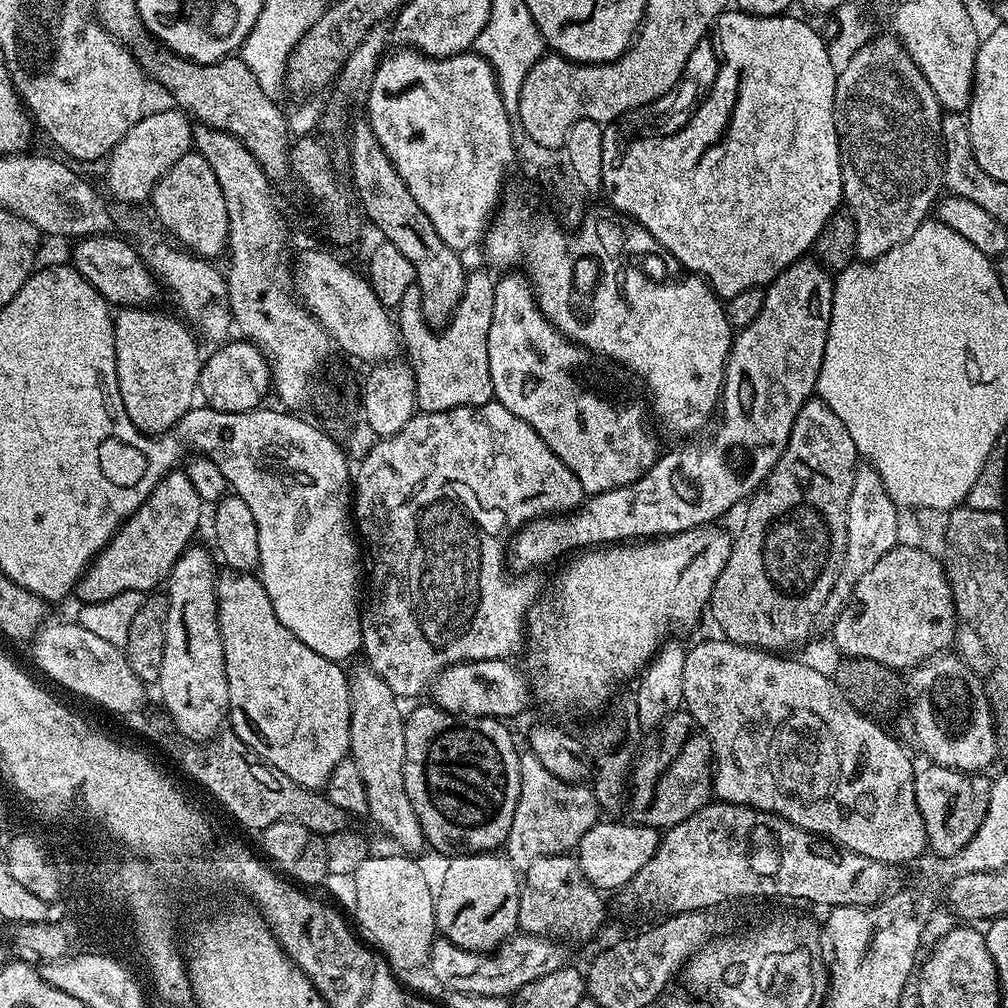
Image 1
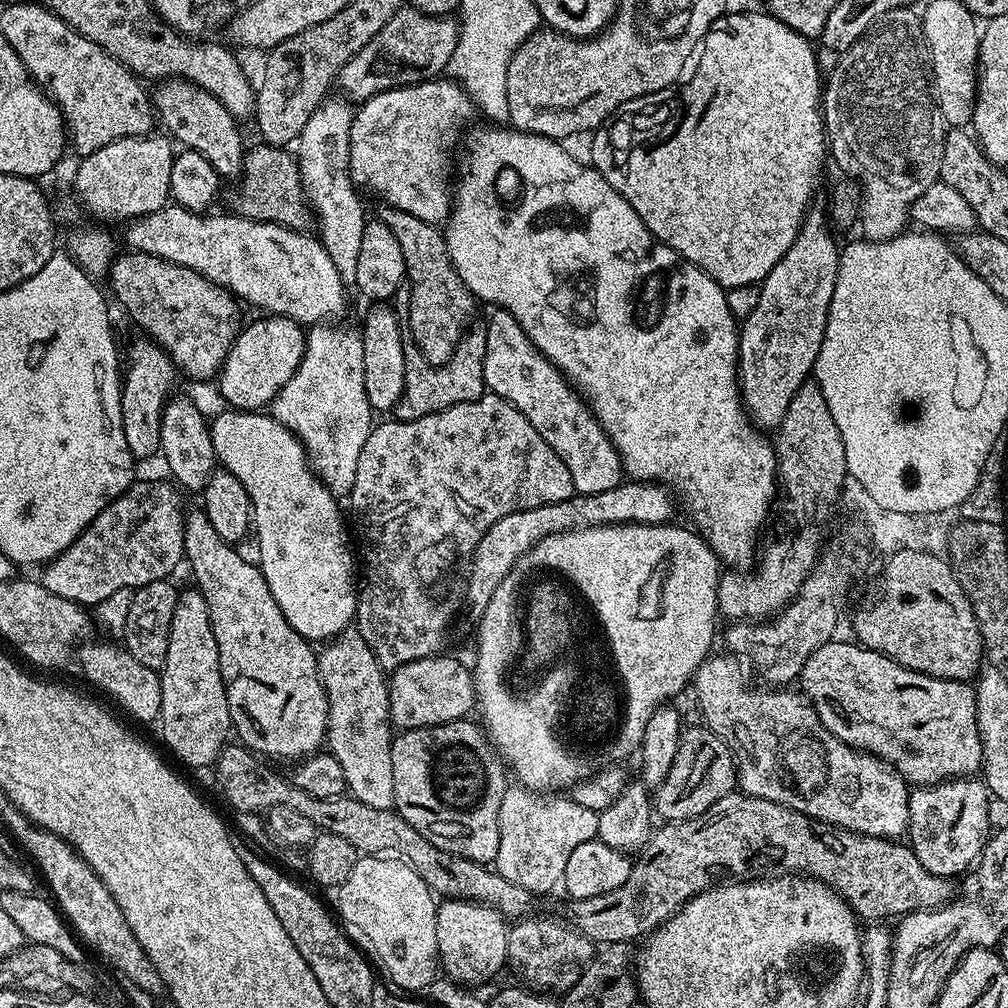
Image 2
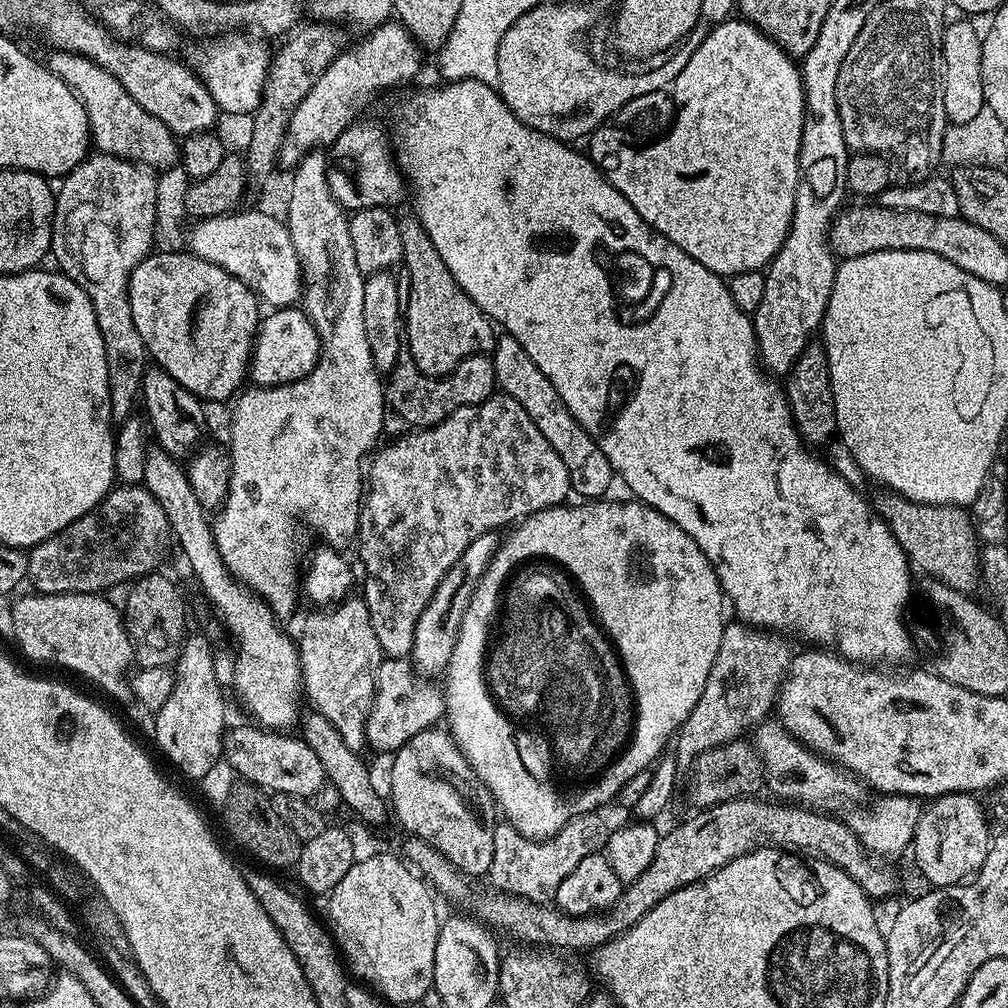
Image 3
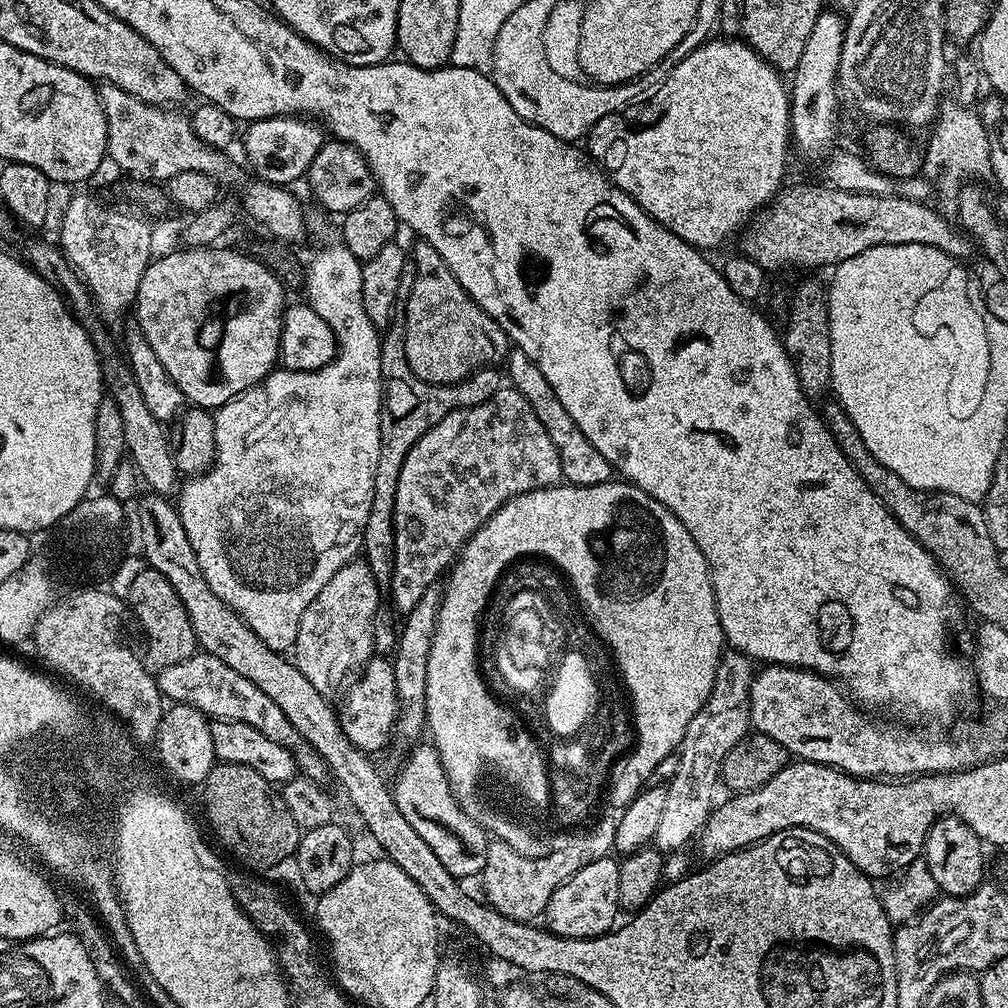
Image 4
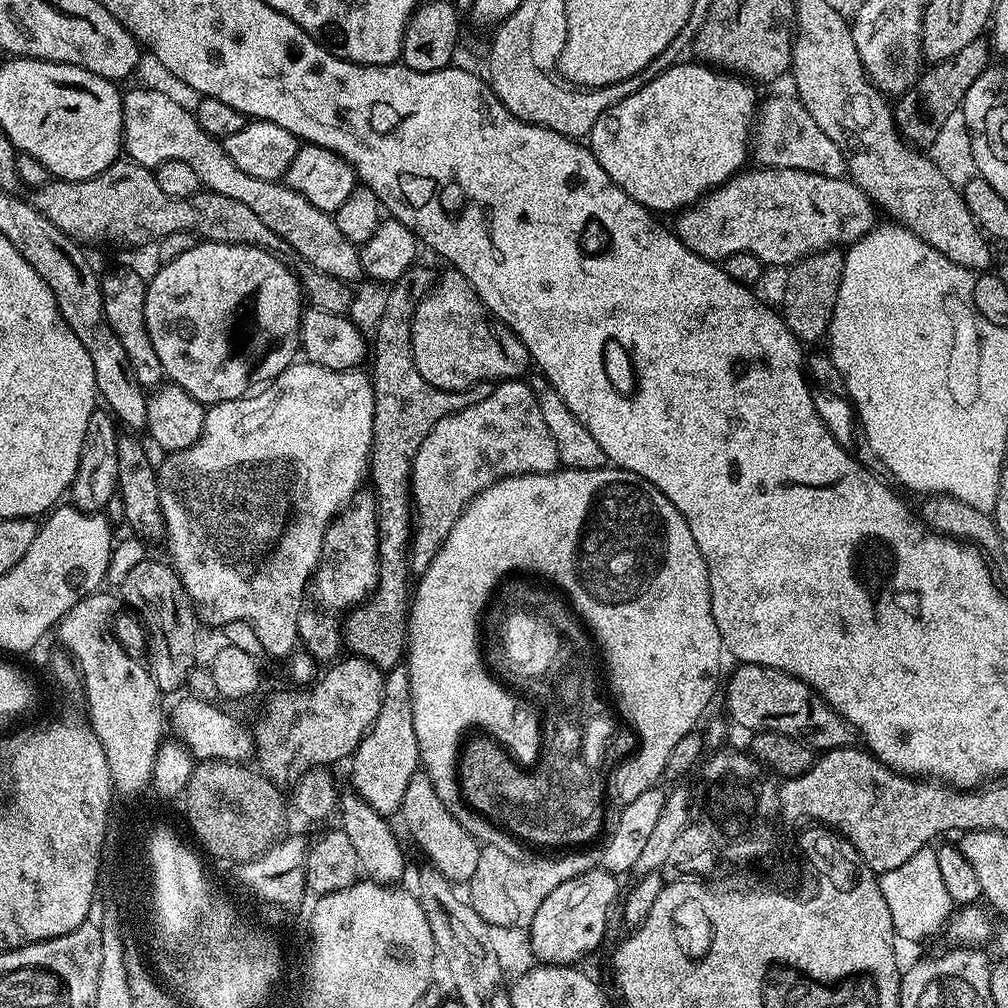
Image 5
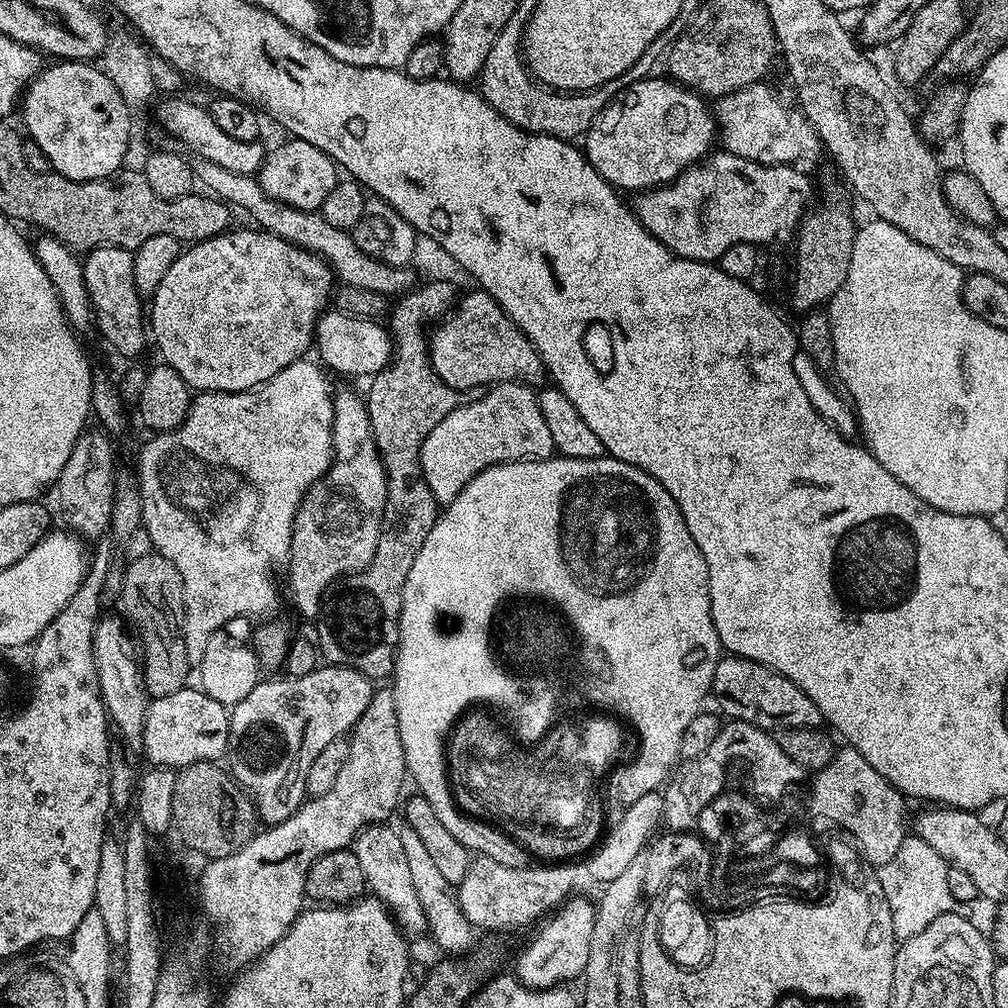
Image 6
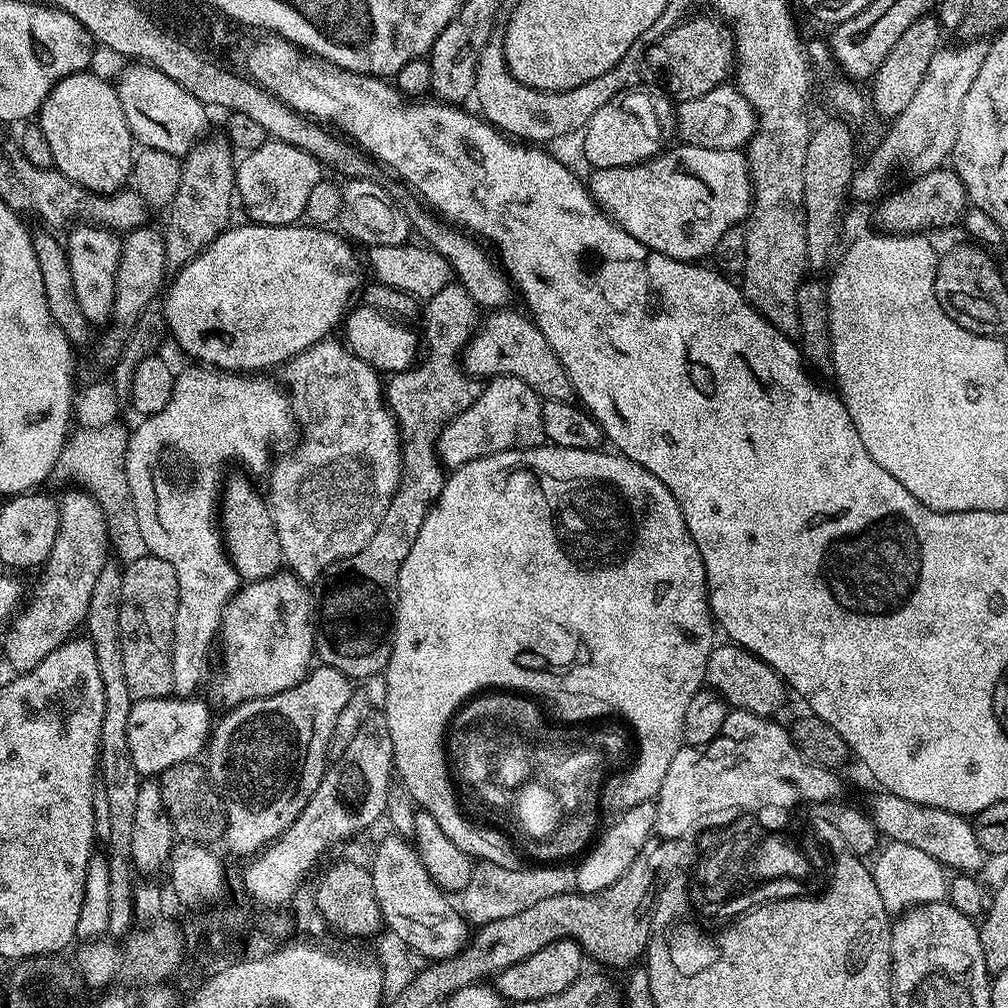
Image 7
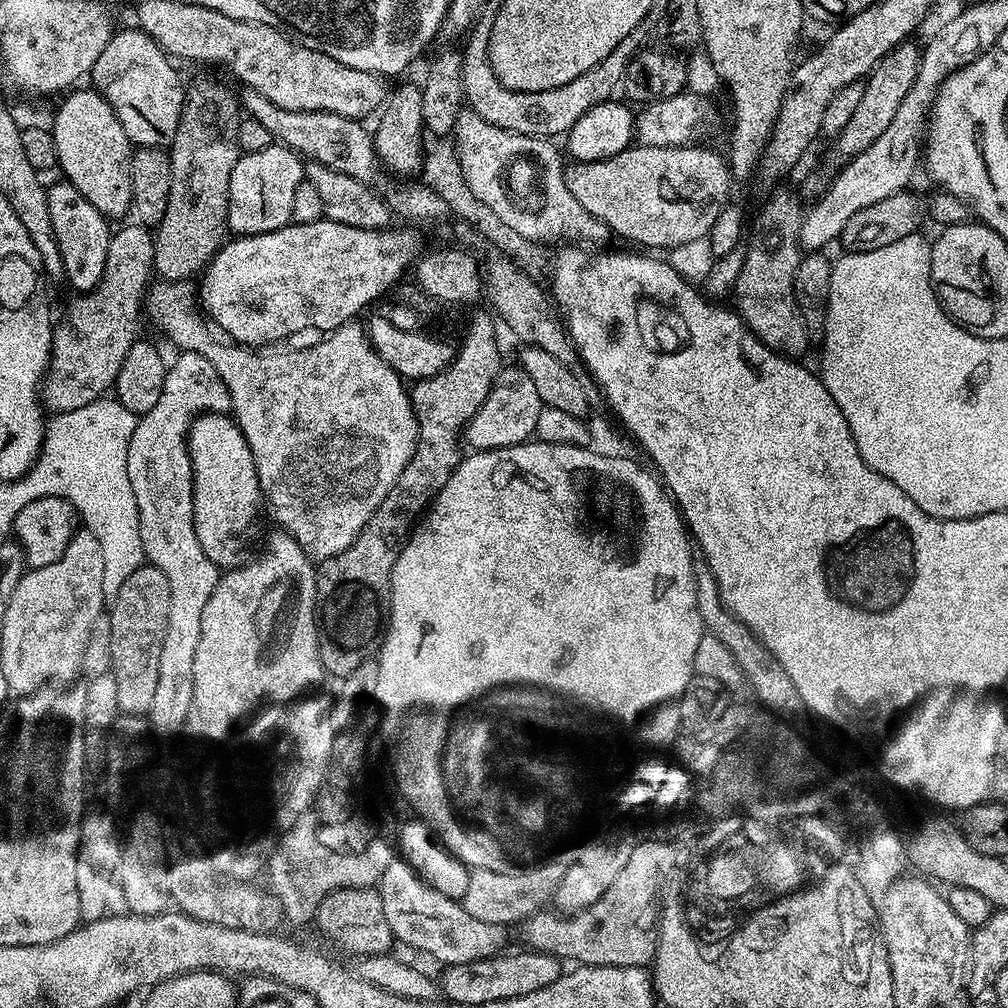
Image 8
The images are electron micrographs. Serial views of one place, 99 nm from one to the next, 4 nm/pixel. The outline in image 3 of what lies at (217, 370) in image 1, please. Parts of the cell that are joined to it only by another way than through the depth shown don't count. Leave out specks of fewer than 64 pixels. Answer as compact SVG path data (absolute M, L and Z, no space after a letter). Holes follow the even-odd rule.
M303 307L277 308L261 319L260 331L252 345L250 380L253 385L273 388L306 378L320 357L320 329Z

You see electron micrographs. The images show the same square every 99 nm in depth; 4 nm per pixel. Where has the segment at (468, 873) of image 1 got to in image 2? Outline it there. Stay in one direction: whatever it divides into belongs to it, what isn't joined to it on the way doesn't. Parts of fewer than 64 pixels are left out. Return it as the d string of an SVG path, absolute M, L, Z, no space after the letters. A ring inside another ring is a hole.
M445 899L436 910L438 964L447 979L461 985L480 984L508 964L509 921L501 912L475 900Z

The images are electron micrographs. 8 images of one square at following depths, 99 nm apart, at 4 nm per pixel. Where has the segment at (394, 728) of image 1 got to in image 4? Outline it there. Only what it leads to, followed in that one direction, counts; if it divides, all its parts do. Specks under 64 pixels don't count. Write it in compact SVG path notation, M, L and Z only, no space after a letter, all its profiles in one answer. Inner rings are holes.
M357 558L342 566L342 570L318 590L318 598L306 606L306 614L302 614L302 622L298 622L294 663L306 678L310 678L318 694L339 697L376 652L376 622L381 611L379 587L381 585L367 563Z

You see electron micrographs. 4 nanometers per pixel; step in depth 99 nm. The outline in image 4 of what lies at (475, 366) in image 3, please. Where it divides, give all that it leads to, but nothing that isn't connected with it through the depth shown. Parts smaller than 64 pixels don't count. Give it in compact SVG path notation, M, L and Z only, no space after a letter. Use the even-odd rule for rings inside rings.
M396 322L383 333L380 342L380 374L384 381L382 384L382 407L380 410L380 449L378 450L378 474L374 474L374 502L370 506L370 518L366 522L364 531L363 559L368 569L376 575L377 581L388 582L392 579L392 567L394 566L394 528L392 526L392 511L394 510L394 494L398 490L398 474L402 470L402 462L406 462L406 454L410 454L410 446L426 434L446 414L450 414L459 408L469 408L475 404L486 402L486 398L494 398L502 387L502 376L496 373L495 367L480 368L473 372L467 380L461 380L458 384L431 384L414 374L410 370L408 359L404 353L404 325Z

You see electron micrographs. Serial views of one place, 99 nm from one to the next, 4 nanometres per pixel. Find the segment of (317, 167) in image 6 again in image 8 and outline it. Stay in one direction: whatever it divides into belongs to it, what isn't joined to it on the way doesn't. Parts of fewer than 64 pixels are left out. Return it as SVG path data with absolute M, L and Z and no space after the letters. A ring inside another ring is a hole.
M273 142L266 150L243 153L230 174L228 232L236 236L257 236L291 224L294 194L305 179L305 161L279 142Z

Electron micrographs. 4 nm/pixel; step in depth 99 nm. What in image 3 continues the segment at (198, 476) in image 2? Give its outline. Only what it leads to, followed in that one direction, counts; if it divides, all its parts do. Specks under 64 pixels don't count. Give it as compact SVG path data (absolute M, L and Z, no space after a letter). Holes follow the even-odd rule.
M149 366L145 368L140 383L139 399L144 400L144 408L148 411L146 420L158 447L177 458L191 457L201 443L200 435L204 432L205 405L200 397L186 390L186 386L182 386L174 378L170 378L164 368Z

